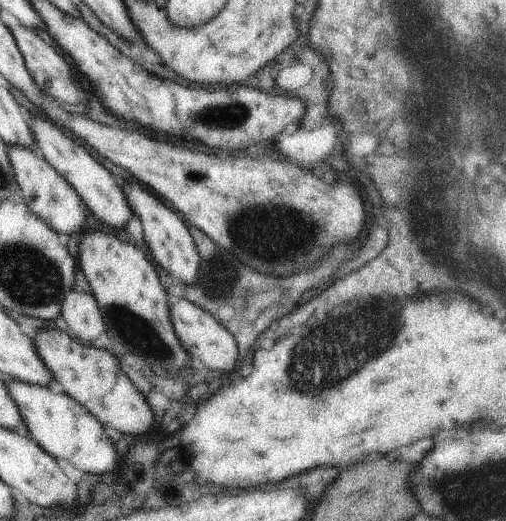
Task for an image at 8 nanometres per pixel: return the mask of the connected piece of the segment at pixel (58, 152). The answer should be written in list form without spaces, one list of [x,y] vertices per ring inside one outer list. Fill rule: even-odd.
[[[29,114],[29,123],[31,123],[31,133],[35,135],[35,141],[37,141],[33,148],[40,158],[54,167],[63,179],[67,179],[67,185],[71,185],[71,189],[75,189],[75,193],[83,199],[87,209],[97,219],[115,227],[117,234],[124,235],[122,230],[127,227],[129,219],[135,217],[135,213],[131,211],[127,197],[123,193],[123,185],[117,181],[117,177],[109,169],[105,169],[87,149],[77,145],[69,137],[65,137],[61,129],[55,125],[31,114]]]

